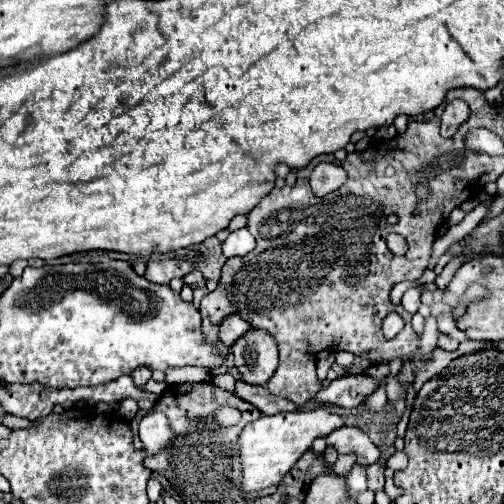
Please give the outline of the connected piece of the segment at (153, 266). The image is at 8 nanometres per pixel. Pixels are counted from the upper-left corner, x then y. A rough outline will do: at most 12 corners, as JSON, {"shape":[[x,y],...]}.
{"shape":[[176,258],[150,260],[144,278],[170,284],[194,266]]}

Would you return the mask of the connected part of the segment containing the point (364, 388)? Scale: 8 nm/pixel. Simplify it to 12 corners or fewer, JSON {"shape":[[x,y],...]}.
{"shape":[[364,374],[342,376],[316,394],[320,404],[358,408],[380,380]]}

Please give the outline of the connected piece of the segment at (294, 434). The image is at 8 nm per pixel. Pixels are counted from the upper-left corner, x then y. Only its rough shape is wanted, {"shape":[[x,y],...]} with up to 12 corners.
{"shape":[[326,406],[262,416],[238,438],[244,492],[274,484],[316,438],[344,426]]}

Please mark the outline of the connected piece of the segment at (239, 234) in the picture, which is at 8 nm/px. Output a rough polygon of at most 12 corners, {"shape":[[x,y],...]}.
{"shape":[[246,228],[232,232],[222,244],[226,258],[246,256],[254,238]]}

